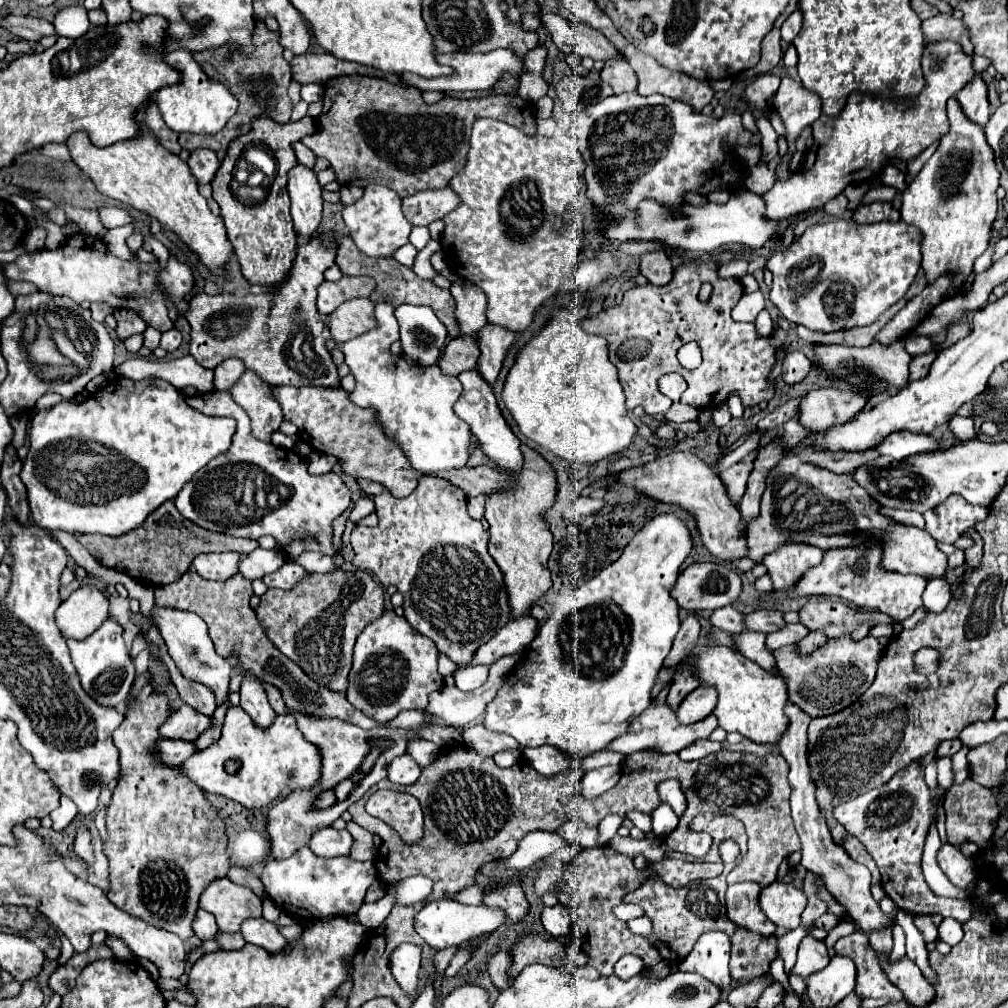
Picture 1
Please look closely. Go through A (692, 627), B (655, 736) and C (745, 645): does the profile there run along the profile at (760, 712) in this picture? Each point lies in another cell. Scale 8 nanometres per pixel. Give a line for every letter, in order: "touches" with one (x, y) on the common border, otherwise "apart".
A: touches (689, 652)
B: touches (716, 718)
C: touches (753, 661)

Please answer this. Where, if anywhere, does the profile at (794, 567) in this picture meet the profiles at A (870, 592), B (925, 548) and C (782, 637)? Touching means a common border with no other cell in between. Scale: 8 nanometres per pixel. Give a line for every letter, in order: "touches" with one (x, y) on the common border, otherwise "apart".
A: touches (804, 574)
B: touches (792, 543)
C: apart

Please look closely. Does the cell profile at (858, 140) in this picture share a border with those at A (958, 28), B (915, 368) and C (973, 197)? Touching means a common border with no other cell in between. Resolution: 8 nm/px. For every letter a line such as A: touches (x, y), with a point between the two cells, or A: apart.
A: touches (952, 41)
B: apart
C: touches (947, 117)

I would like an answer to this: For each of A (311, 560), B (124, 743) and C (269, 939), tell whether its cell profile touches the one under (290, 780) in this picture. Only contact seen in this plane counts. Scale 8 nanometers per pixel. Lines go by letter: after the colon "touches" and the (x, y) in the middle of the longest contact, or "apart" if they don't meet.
A: apart
B: touches (191, 781)
C: apart

